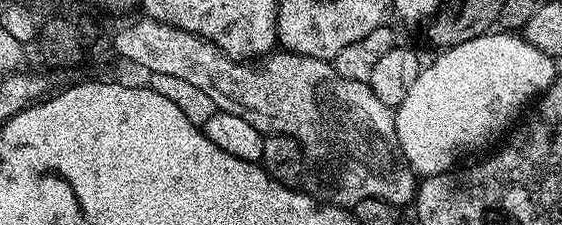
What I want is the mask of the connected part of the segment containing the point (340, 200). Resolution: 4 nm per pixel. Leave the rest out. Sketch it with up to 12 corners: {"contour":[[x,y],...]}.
{"contour":[[177,26],[116,45],[295,140],[307,193],[404,208],[396,116],[329,59],[234,60]]}

